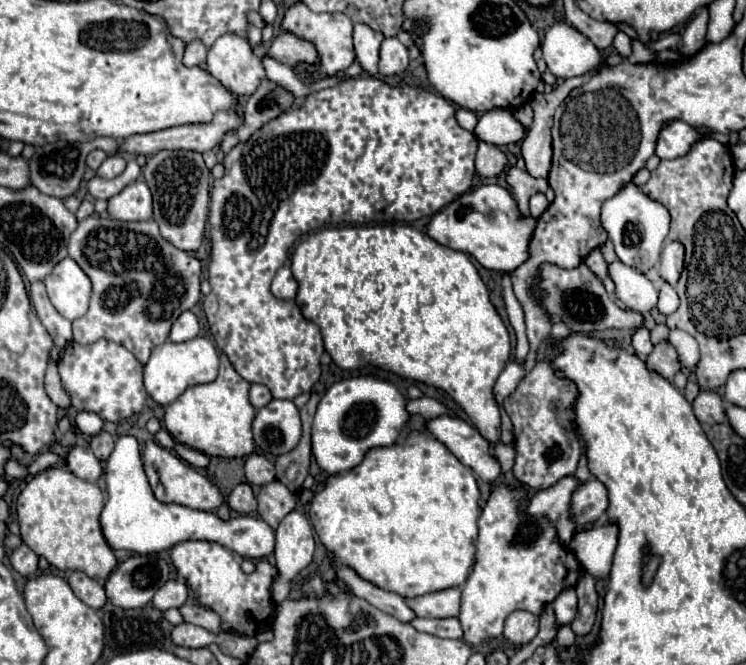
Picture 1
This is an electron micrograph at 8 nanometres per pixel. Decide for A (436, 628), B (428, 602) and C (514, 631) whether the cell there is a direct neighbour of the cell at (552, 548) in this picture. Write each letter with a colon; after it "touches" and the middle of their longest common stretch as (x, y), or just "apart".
A: touches (461, 627)
B: touches (459, 602)
C: touches (512, 612)

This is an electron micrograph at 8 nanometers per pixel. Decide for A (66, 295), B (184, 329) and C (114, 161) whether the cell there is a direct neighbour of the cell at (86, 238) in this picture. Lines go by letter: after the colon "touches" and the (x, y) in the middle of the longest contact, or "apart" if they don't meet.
A: touches (90, 282)
B: touches (176, 320)
C: apart

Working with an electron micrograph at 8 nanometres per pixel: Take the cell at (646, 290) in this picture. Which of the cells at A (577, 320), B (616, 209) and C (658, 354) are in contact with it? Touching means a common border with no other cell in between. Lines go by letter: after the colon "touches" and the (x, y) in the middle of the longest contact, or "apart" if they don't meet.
A: touches (635, 310)
B: touches (630, 266)
C: apart

